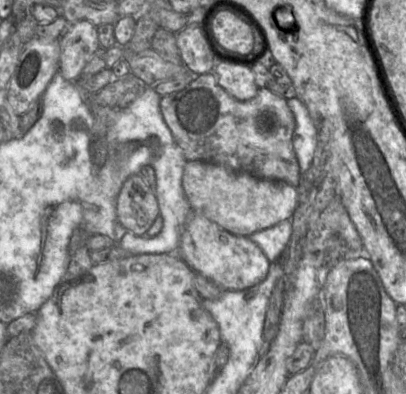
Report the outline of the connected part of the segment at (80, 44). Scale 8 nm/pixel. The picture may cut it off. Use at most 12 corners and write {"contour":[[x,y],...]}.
{"contour":[[70,24],[61,36],[59,72],[76,82],[100,47],[97,27]]}

